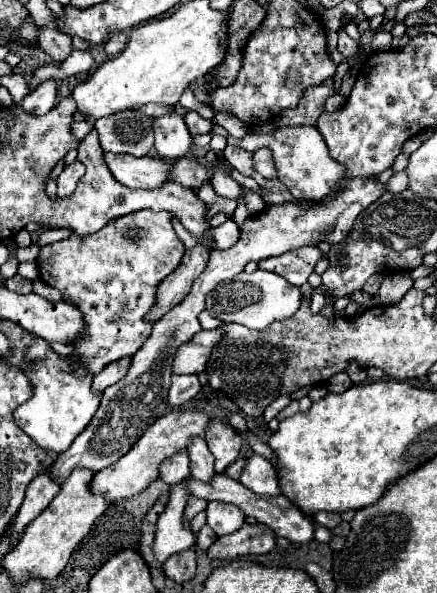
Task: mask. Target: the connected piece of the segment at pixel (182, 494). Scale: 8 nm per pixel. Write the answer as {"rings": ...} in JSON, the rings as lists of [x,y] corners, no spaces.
{"rings":[[[185,481],[175,483],[175,485],[169,487],[169,501],[167,501],[163,513],[159,515],[153,544],[154,556],[159,565],[163,565],[171,555],[181,553],[181,551],[185,551],[185,549],[191,549],[191,547],[195,545],[195,533],[193,533],[191,529],[183,527],[183,509],[185,509],[189,497],[191,497],[191,493],[187,491],[187,483],[185,483]]]}

